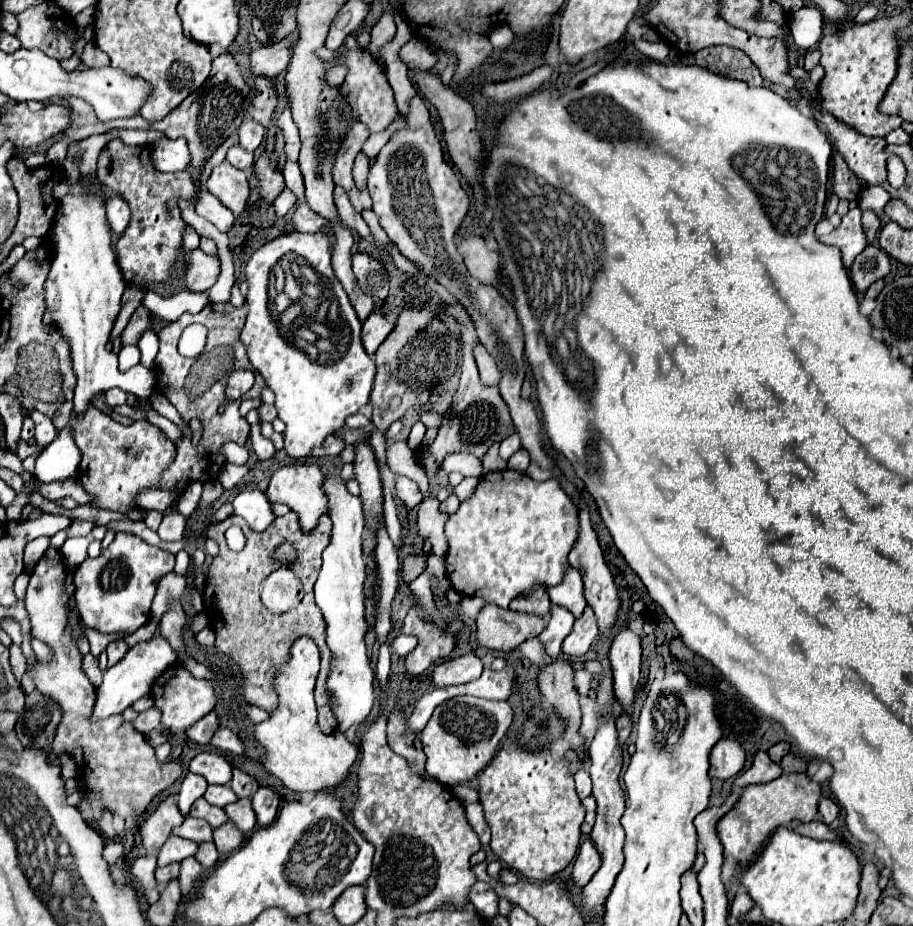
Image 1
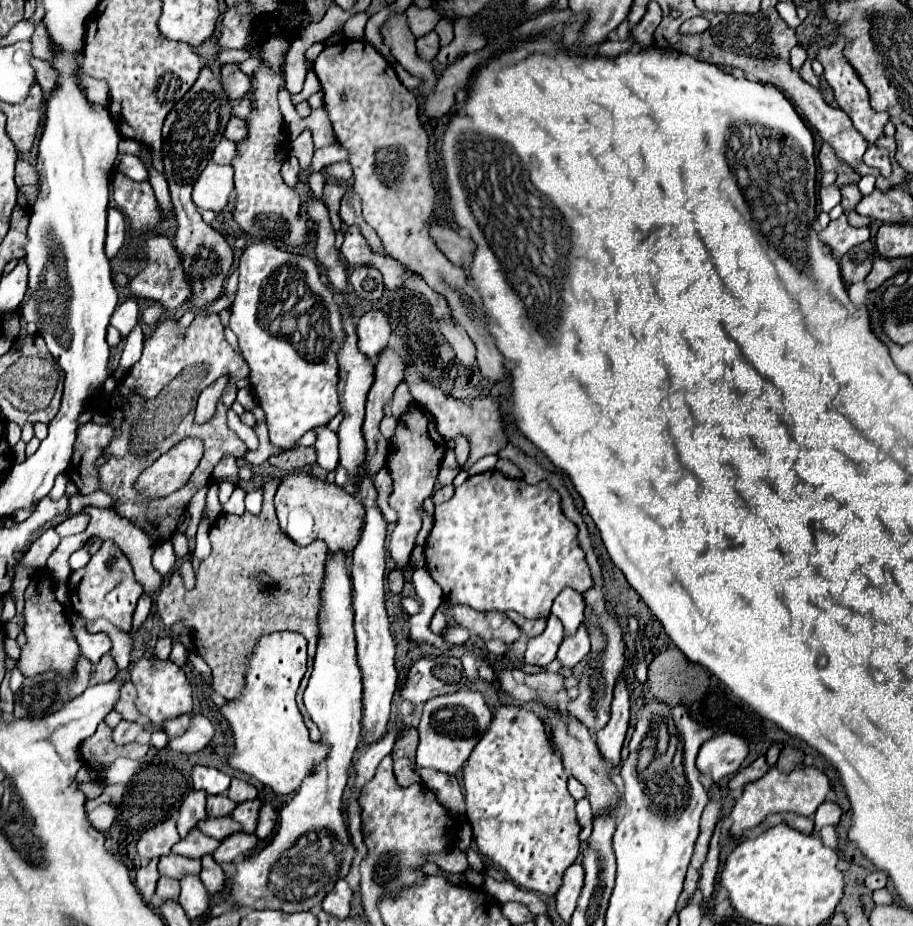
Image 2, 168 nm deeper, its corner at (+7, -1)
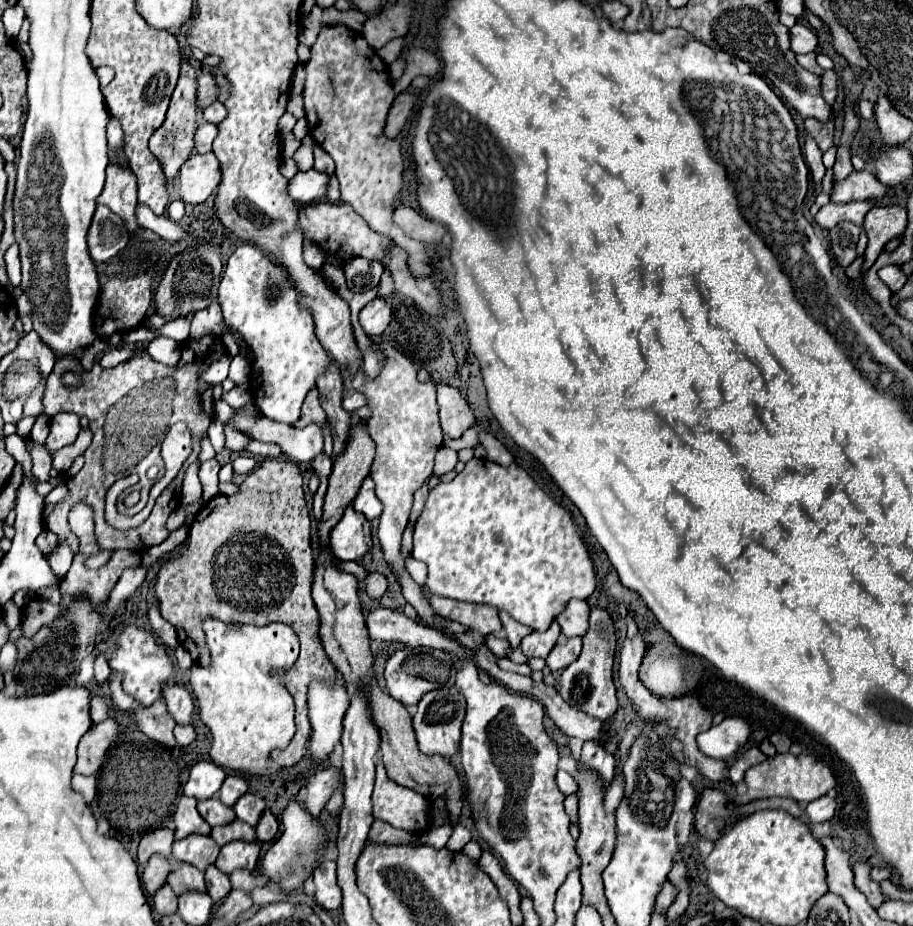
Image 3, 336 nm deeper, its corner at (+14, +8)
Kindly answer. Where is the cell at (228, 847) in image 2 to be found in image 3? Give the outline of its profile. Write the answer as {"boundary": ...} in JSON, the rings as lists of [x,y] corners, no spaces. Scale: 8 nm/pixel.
{"boundary":[[[231,841],[221,847],[219,857],[215,861],[215,867],[223,873],[231,873],[237,867],[245,867],[253,871],[257,867],[261,845],[257,841]]]}

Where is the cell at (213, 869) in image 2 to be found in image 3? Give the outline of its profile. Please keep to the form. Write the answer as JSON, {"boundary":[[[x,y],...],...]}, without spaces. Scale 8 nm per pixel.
{"boundary":[[[209,865],[205,869],[205,883],[207,883],[207,893],[211,895],[211,899],[215,903],[223,901],[223,897],[229,895],[229,891],[231,891],[229,877],[225,873],[221,873],[215,865]]]}

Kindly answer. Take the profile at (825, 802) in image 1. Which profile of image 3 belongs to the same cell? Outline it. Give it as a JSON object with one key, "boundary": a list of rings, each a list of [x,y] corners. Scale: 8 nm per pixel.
{"boundary":[[[819,797],[813,803],[807,805],[807,817],[811,823],[821,823],[821,821],[829,821],[835,813],[835,799],[831,797]]]}

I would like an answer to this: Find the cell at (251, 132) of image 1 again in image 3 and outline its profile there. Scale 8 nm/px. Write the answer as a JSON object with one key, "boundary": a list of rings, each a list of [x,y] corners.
{"boundary":[[[215,101],[213,105],[209,105],[209,107],[203,111],[203,117],[205,117],[205,121],[209,121],[209,123],[213,123],[213,125],[219,125],[219,123],[227,117],[227,109],[225,109],[225,105],[223,105],[221,101]]]}

